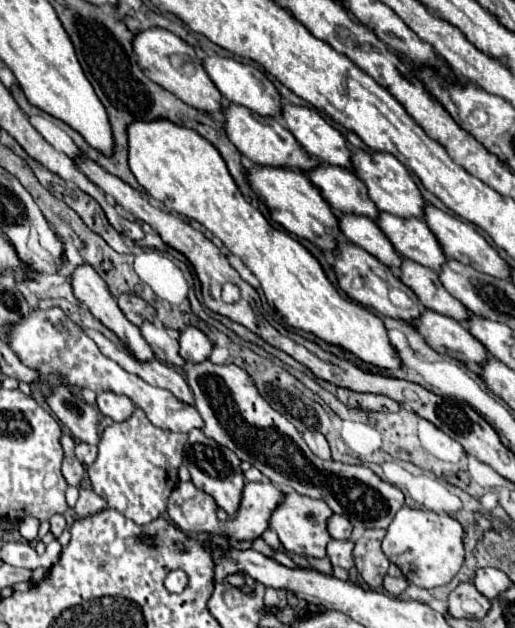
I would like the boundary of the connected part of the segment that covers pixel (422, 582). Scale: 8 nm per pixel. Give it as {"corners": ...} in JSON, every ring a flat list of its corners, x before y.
{"corners":[[404,505,386,529,386,537,382,539,382,551,390,559,390,563,400,567,400,571,412,585,422,589,434,589,446,585,462,567,462,535,462,525,450,515,426,509,410,509]]}

